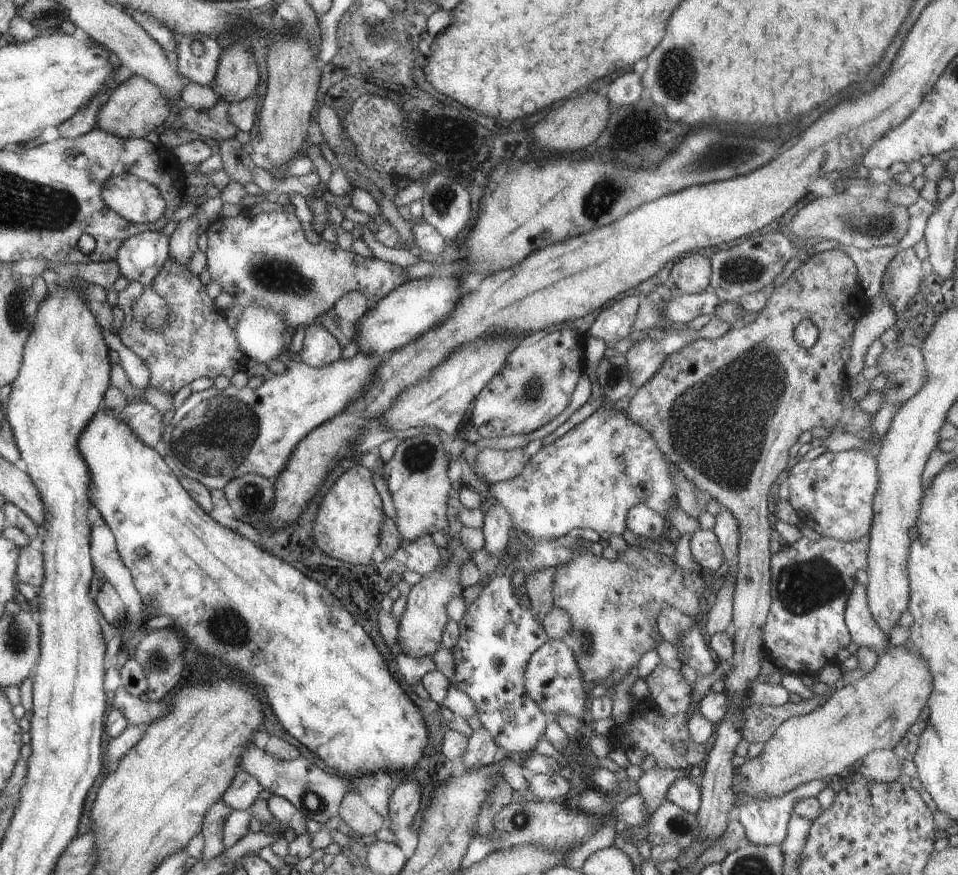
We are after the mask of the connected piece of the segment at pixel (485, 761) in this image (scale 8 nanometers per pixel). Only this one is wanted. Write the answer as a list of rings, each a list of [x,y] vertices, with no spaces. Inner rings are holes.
[[[486,727],[474,731],[468,739],[464,756],[464,772],[472,767],[482,767],[494,764],[498,746],[494,737]]]

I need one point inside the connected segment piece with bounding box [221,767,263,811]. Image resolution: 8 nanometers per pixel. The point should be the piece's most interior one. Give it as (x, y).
(244, 790)

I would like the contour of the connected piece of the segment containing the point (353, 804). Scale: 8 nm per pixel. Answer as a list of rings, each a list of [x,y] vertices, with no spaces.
[[[346,792],[339,816],[350,826],[354,837],[374,836],[386,827],[386,818],[370,807],[359,792]]]

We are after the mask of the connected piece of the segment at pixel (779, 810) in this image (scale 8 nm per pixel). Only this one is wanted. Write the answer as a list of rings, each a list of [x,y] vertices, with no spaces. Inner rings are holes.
[[[834,778],[820,779],[817,781],[810,781],[809,783],[797,786],[790,792],[783,795],[769,796],[769,797],[753,797],[746,793],[740,793],[737,796],[735,806],[737,806],[738,819],[745,828],[746,840],[757,845],[775,845],[781,844],[786,838],[788,825],[791,816],[794,814],[793,808],[797,800],[815,797],[820,794],[820,791],[827,787]]]

